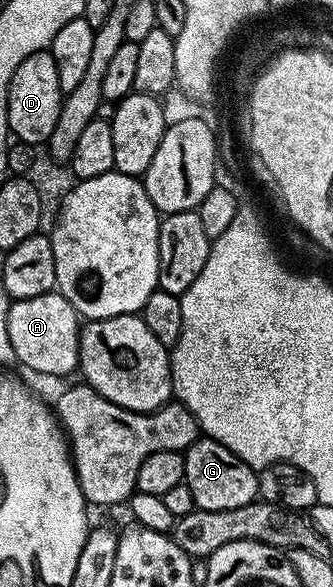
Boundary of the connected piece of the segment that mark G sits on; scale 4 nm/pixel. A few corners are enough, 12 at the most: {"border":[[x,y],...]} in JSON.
{"border":[[215,439],[184,452],[199,511],[258,499],[258,476]]}

